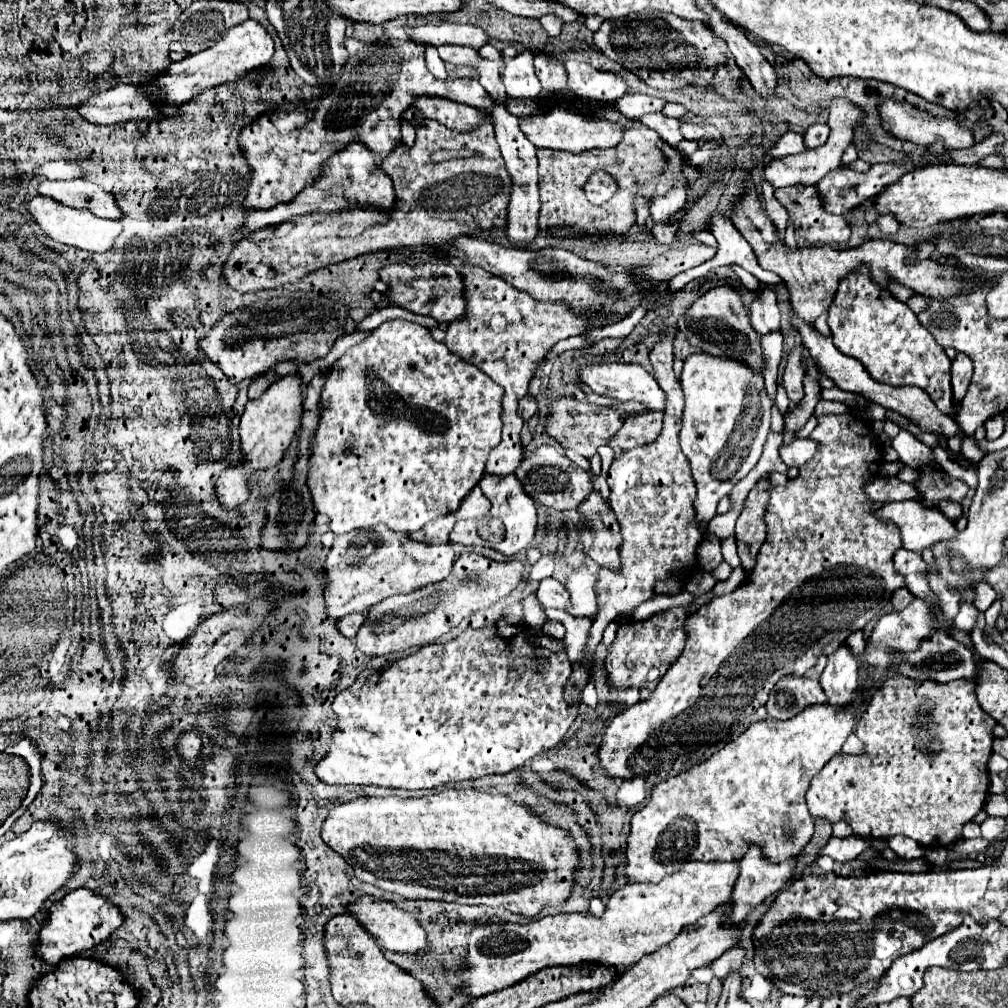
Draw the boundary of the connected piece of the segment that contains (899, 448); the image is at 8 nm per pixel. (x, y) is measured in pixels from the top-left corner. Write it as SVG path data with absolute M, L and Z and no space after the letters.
M902 429L900 435L896 435L896 439L892 439L892 447L896 449L898 459L904 465L910 465L910 467L936 465L936 459L932 455L932 451L922 441L918 441L912 433L908 433L904 429Z

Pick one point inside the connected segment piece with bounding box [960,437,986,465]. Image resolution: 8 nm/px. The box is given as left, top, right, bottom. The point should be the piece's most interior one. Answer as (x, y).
(969, 448)

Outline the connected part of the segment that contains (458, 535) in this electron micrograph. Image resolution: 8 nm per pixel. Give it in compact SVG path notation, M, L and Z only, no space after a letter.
M458 521L450 533L450 541L464 545L486 545L486 541L480 539L474 521Z

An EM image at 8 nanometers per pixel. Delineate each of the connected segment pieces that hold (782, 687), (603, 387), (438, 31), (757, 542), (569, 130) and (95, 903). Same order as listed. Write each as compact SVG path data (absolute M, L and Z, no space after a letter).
M788 673L776 683L766 709L772 719L788 719L804 709L804 705L814 705L816 701L826 701L818 679Z
M602 363L602 365L588 365L580 371L582 383L586 383L592 391L612 397L616 401L636 401L646 405L650 411L664 411L666 405L666 395L660 389L658 381L654 375L650 375L644 367L640 365L626 365L626 363Z
M438 23L438 25L420 25L406 27L406 33L412 41L432 43L432 45L468 45L480 49L490 41L488 33L476 25L458 25L458 23Z
M762 477L756 487L748 493L742 513L736 521L736 541L738 541L738 555L742 567L748 571L756 563L756 553L766 539L766 523L764 511L770 501L772 483L768 477Z
M554 107L546 115L536 115L536 117L524 117L520 121L520 127L524 129L524 135L532 141L536 147L548 147L548 149L560 149L560 151L570 151L570 153L582 153L594 147L612 147L618 145L622 133L620 127L614 123L604 123L604 121L588 121L588 117L570 113L568 109Z
M76 889L70 891L58 905L52 905L48 921L40 931L40 945L36 947L44 961L58 965L60 961L94 949L102 941L106 941L118 927L124 923L124 913L118 905L114 905L102 893L92 889Z

